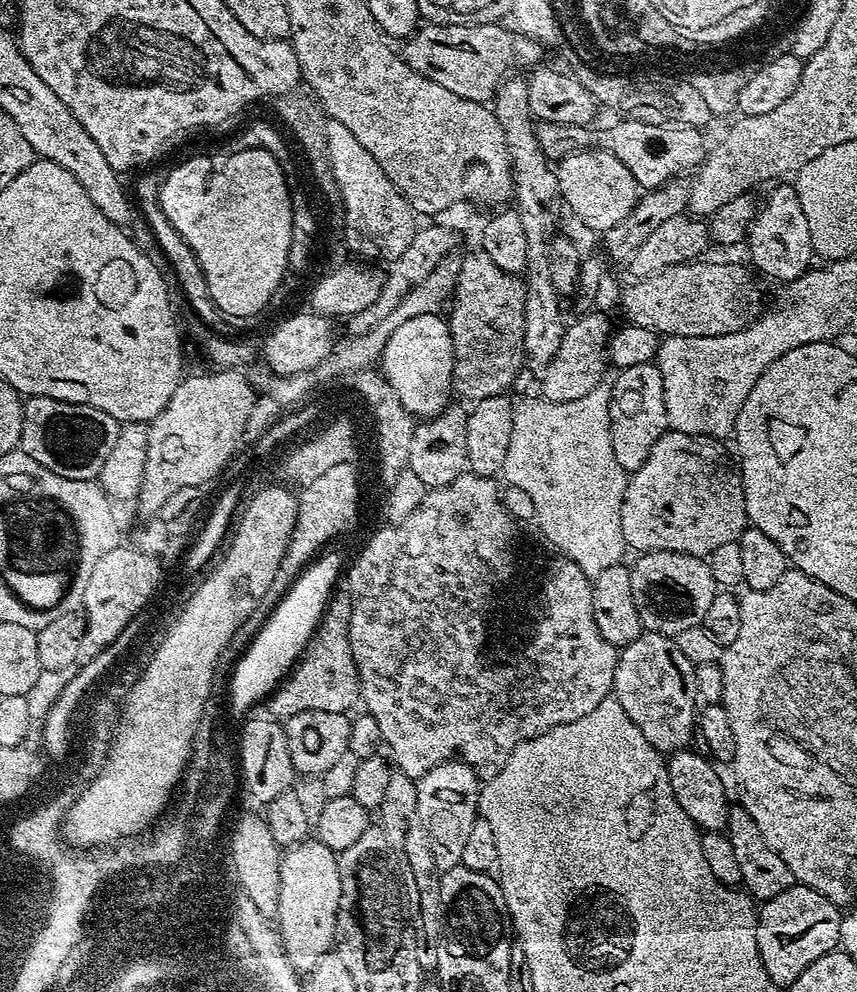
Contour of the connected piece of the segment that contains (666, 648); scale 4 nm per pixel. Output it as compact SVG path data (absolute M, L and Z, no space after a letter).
M647 630L641 631L638 638L634 638L634 642L630 642L625 648L619 649L616 657L616 669L614 670L614 682L612 683L612 692L614 698L622 706L622 710L626 710L626 714L630 718L630 722L634 722L634 726L638 726L638 730L642 730L642 738L646 738L646 742L650 742L650 746L654 746L654 750L658 750L662 754L671 754L674 752L683 752L689 747L688 744L694 740L694 733L698 728L698 697L695 686L695 672L697 665L690 662L690 658L686 658L686 654L682 654L682 650L678 650L675 639L670 636L663 636L657 632Z

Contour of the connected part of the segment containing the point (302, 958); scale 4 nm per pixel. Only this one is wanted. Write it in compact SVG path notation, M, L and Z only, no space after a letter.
M309 838L296 847L287 849L283 853L280 862L280 877L282 886L280 887L280 901L276 916L278 923L278 933L283 941L285 954L289 962L300 974L311 973L316 965L326 953L333 951L336 938L336 915L340 905L340 865L337 853L332 852L321 840Z

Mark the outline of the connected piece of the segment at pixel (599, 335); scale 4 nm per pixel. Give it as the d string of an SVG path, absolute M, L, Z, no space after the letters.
M588 312L569 323L562 334L562 346L558 354L542 370L540 380L543 399L552 403L569 402L585 397L602 384L604 371L610 368L609 340L614 333L612 320L604 312Z

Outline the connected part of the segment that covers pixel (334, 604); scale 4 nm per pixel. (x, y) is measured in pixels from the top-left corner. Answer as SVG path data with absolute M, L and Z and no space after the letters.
M344 590L337 591L329 599L324 614L316 625L316 631L312 633L312 639L308 641L298 663L291 669L287 679L271 693L266 711L269 717L287 718L306 710L345 714L353 711L351 708L360 700L360 676L356 672L352 647L348 641L348 623L351 617L351 595Z

